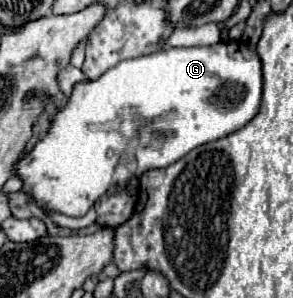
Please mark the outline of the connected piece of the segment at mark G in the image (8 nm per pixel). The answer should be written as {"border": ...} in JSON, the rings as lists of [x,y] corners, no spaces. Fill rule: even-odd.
{"border":[[[227,41],[227,43],[217,43],[217,45],[211,45],[211,47],[181,47],[181,49],[177,49],[177,47],[165,47],[165,49],[157,51],[157,53],[151,53],[151,55],[143,55],[143,57],[135,57],[135,59],[121,61],[121,63],[117,63],[113,69],[109,69],[107,73],[103,73],[99,79],[95,79],[95,81],[83,81],[83,83],[77,83],[77,85],[73,87],[73,93],[71,93],[71,97],[67,99],[67,103],[53,115],[51,127],[49,127],[49,131],[45,133],[45,137],[35,145],[35,149],[33,149],[27,157],[21,157],[21,161],[17,163],[17,175],[25,181],[23,191],[29,193],[29,195],[35,199],[35,203],[37,203],[39,207],[47,207],[47,209],[51,209],[51,211],[59,211],[59,213],[65,213],[65,215],[81,217],[81,215],[85,215],[85,213],[95,205],[95,201],[97,201],[99,197],[103,197],[103,195],[107,193],[109,187],[113,187],[113,185],[117,185],[117,183],[123,183],[123,181],[127,181],[127,179],[131,179],[131,177],[139,177],[139,175],[143,175],[143,171],[147,171],[147,169],[153,169],[153,167],[167,167],[169,163],[175,163],[177,159],[181,159],[183,155],[187,155],[191,149],[195,149],[195,147],[199,147],[199,145],[205,145],[205,143],[209,143],[209,141],[217,141],[217,139],[221,139],[221,137],[227,137],[229,133],[241,129],[245,123],[249,123],[249,121],[253,119],[253,115],[257,115],[259,103],[261,103],[261,89],[263,89],[261,59],[259,59],[259,55],[257,55],[253,49],[249,49],[249,45],[243,43],[243,41]],[[171,111],[177,111],[177,113],[183,113],[183,115],[187,113],[189,117],[193,117],[193,125],[191,125],[193,131],[189,133],[189,137],[183,137],[181,143],[177,141],[177,147],[175,147],[175,149],[173,149],[173,143],[163,143],[163,147],[155,147],[155,149],[149,145],[149,149],[147,149],[147,141],[141,141],[141,129],[143,129],[145,125],[149,125],[149,123],[155,123],[161,115],[171,113]],[[137,143],[143,143],[143,149],[147,149],[147,151],[145,151],[145,153],[137,153],[137,151],[135,151],[135,145],[137,145]],[[119,149],[129,149],[129,165],[127,165],[127,157],[125,157]]]}

